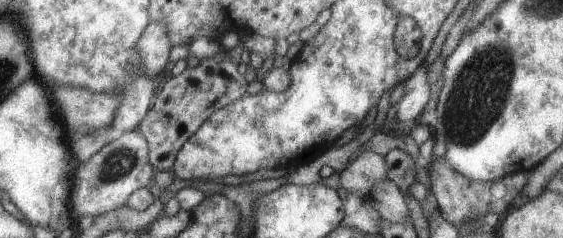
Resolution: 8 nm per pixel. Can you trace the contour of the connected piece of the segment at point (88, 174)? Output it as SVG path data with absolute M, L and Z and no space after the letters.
M140 131L116 134L102 150L74 168L71 207L74 207L76 222L88 215L104 215L126 204L133 192L149 188L157 171L149 159L149 141Z

